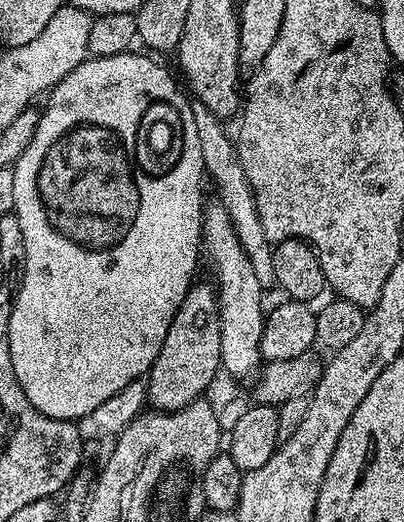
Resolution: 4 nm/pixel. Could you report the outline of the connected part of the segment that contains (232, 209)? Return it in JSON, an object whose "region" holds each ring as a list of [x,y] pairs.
{"region":[[[197,99],[190,101],[192,118],[195,121],[196,133],[199,136],[200,153],[203,154],[203,162],[206,175],[215,182],[217,188],[217,200],[227,210],[231,218],[232,225],[235,226],[236,236],[240,245],[243,246],[244,253],[251,261],[251,266],[255,271],[263,288],[274,285],[274,258],[271,242],[263,233],[262,223],[259,222],[257,203],[250,183],[247,182],[246,172],[242,168],[241,160],[238,158],[236,145],[225,134],[220,117],[207,110],[207,106]]]}

